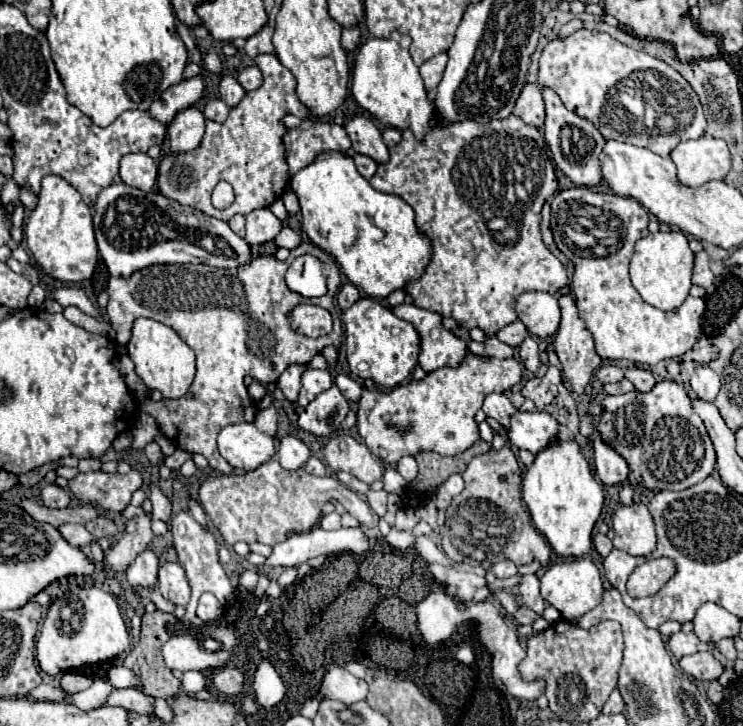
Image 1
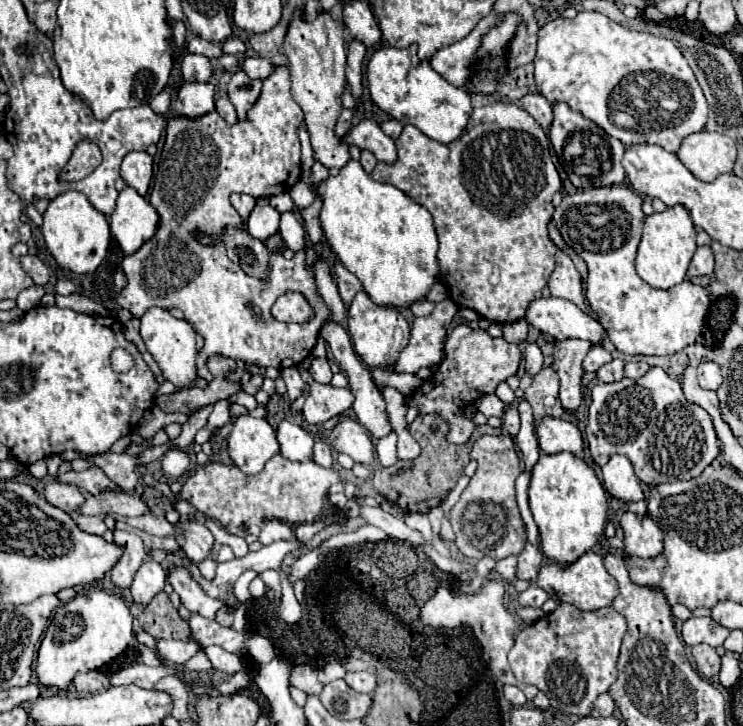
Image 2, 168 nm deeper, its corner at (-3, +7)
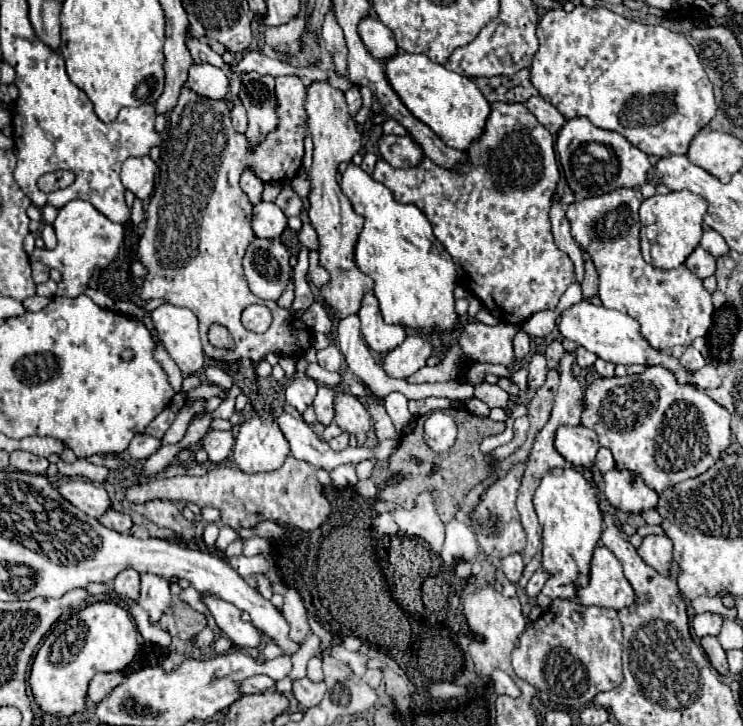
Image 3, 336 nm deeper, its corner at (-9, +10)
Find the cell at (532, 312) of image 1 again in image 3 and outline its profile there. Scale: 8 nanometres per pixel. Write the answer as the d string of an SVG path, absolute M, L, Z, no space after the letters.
M587 300L575 304L573 308L565 310L561 314L561 322L559 322L559 330L561 334L567 338L567 340L573 340L577 342L579 346L583 346L585 350L597 354L599 358L607 360L607 362L613 362L613 364L643 364L643 366L663 366L667 370L671 370L677 378L679 384L689 384L689 386L695 386L695 388L701 388L701 390L711 390L711 388L719 388L721 386L721 378L717 374L717 370L713 366L703 366L701 370L697 372L687 372L677 356L673 354L667 354L663 350L657 350L653 348L645 336L641 334L639 330L639 322L619 310L607 310L605 306L595 306Z

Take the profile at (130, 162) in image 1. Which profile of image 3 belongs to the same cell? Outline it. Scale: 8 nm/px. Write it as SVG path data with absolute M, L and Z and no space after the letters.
M149 156L143 158L127 158L121 170L121 182L127 190L131 190L139 200L147 200L153 194L157 166Z

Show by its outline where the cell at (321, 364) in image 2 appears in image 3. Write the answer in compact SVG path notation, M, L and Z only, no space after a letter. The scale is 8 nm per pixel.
M329 344L325 350L319 350L317 360L323 368L327 368L331 372L337 372L341 368L341 352L335 344Z

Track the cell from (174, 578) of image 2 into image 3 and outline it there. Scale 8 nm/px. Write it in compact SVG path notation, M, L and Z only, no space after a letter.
M203 594L203 602L209 606L221 632L227 638L231 638L235 646L239 648L259 648L261 646L261 632L251 622L241 620L241 610L237 606L217 596L211 596L211 594Z

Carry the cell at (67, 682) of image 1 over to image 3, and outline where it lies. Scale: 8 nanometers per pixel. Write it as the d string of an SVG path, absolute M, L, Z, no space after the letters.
M109 672L109 674L95 674L91 684L89 684L89 698L99 704L101 700L105 700L113 688L117 688L123 682L123 674L121 672Z

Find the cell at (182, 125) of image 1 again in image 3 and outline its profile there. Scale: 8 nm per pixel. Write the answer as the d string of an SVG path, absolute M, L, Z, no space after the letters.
M193 64L189 68L187 86L201 96L221 100L229 92L229 78L221 68L215 68L211 64Z

